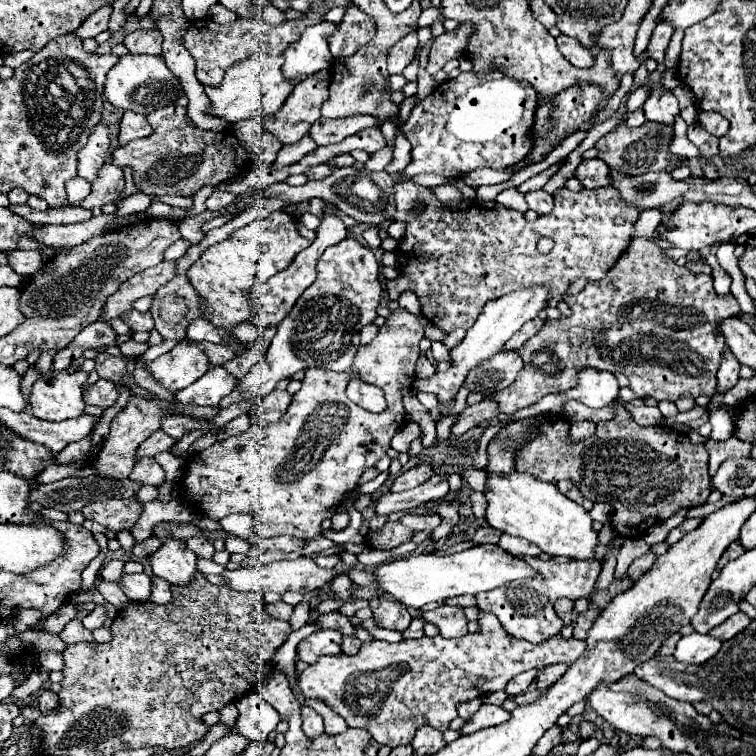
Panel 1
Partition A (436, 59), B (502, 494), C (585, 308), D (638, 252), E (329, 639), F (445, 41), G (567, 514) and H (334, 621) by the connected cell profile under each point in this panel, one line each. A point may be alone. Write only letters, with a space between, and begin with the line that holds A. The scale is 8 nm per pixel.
A F
B G
C D
E
H

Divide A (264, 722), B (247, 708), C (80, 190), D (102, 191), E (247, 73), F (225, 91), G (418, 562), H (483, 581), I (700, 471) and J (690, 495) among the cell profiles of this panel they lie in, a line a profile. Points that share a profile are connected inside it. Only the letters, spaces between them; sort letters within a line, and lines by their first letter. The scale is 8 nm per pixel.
A B
C
D
E F
G H
I J

